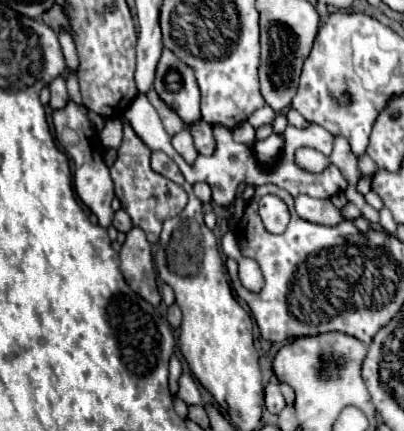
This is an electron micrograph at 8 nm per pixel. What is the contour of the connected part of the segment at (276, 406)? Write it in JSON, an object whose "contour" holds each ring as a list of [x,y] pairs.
{"contour":[[[269,383],[265,387],[265,407],[269,409],[269,413],[281,413],[285,407],[285,399],[279,391],[279,383]]]}

